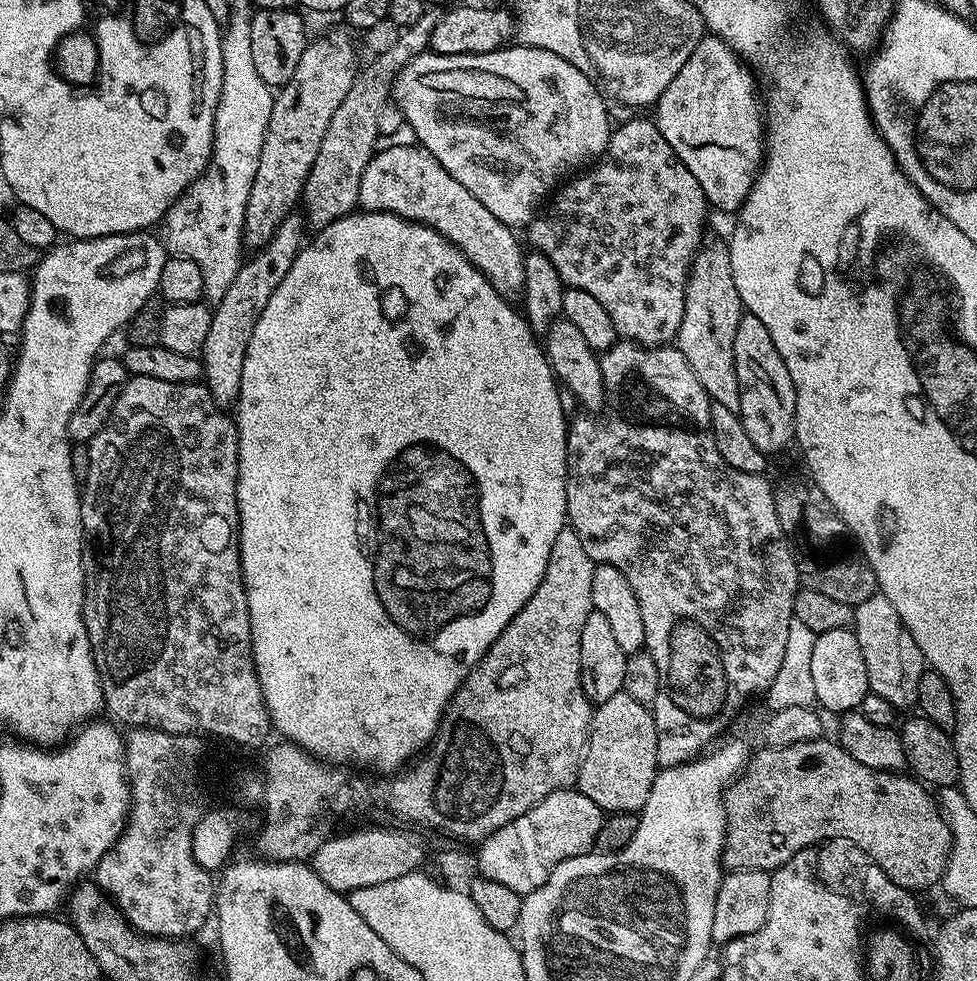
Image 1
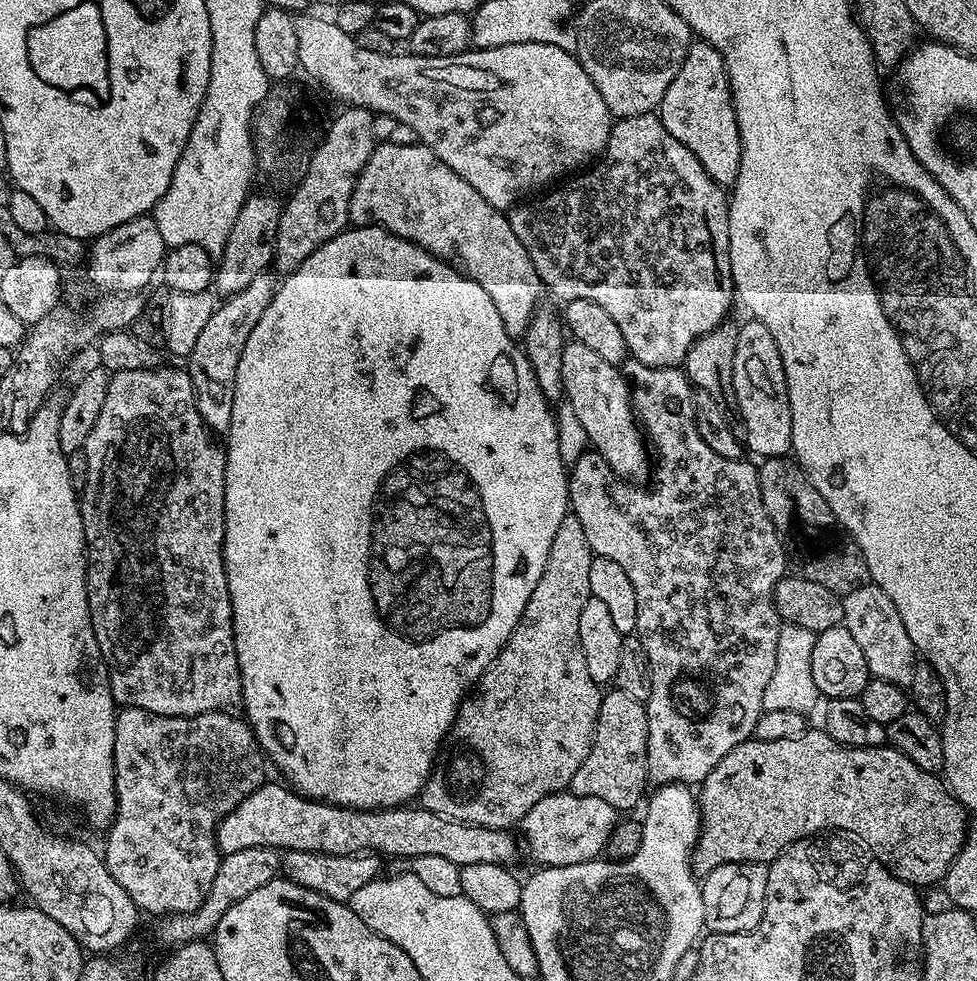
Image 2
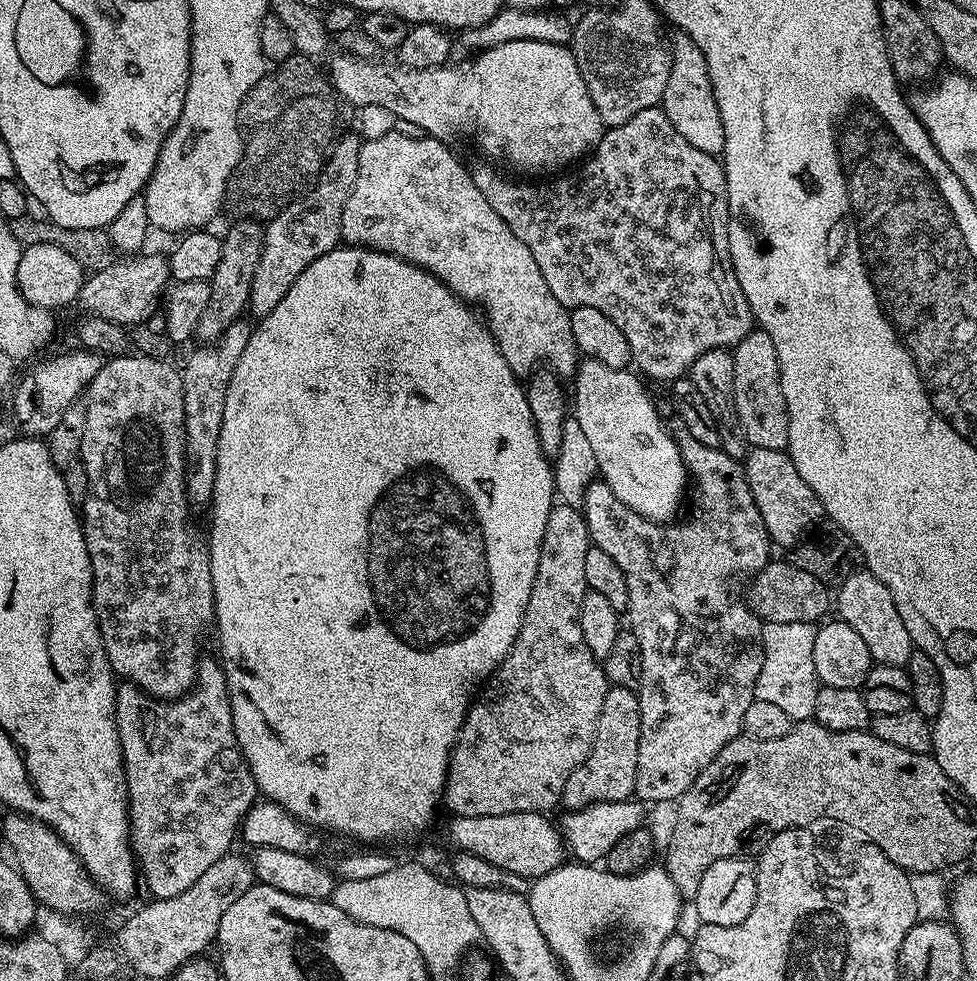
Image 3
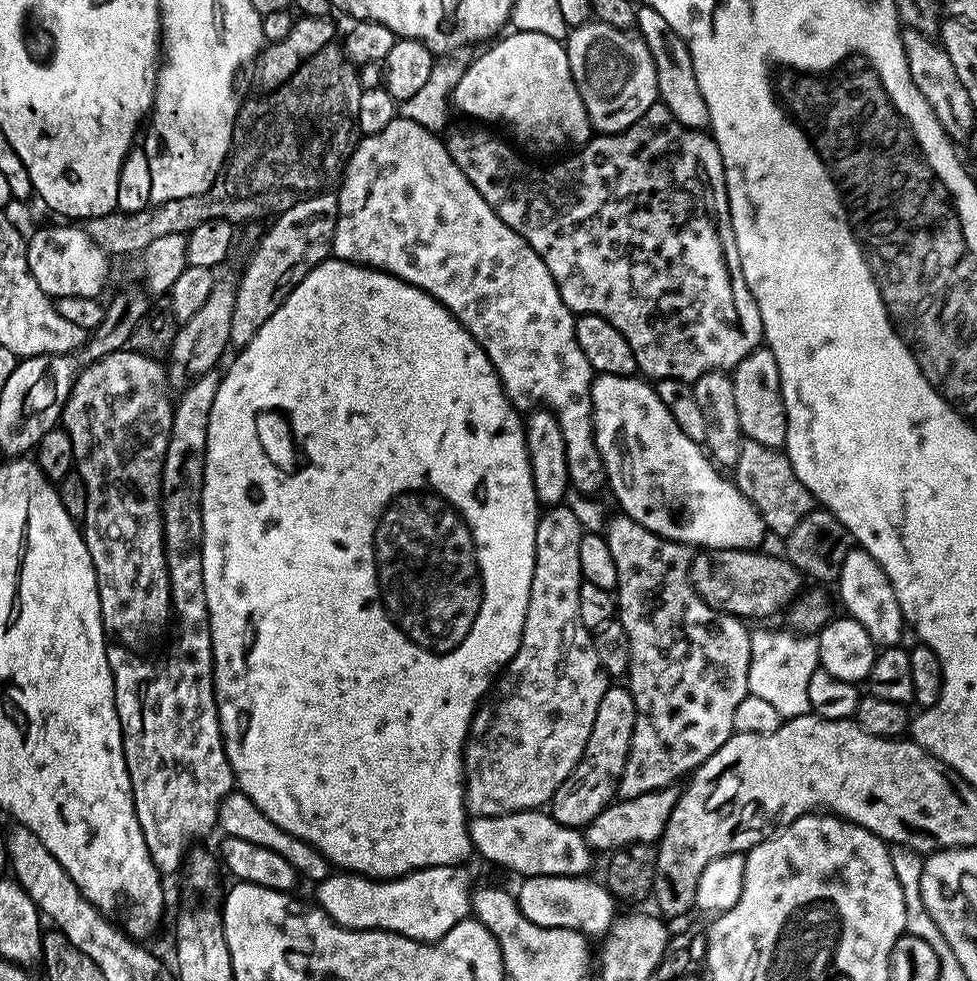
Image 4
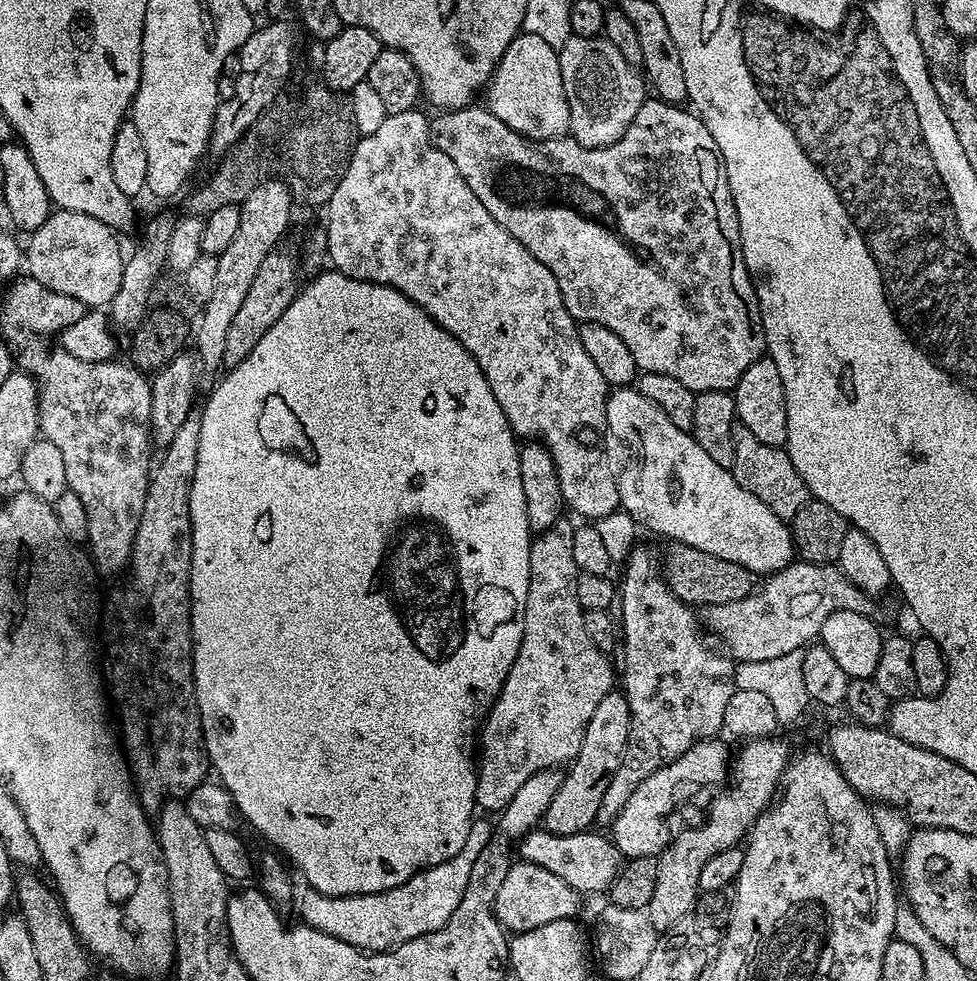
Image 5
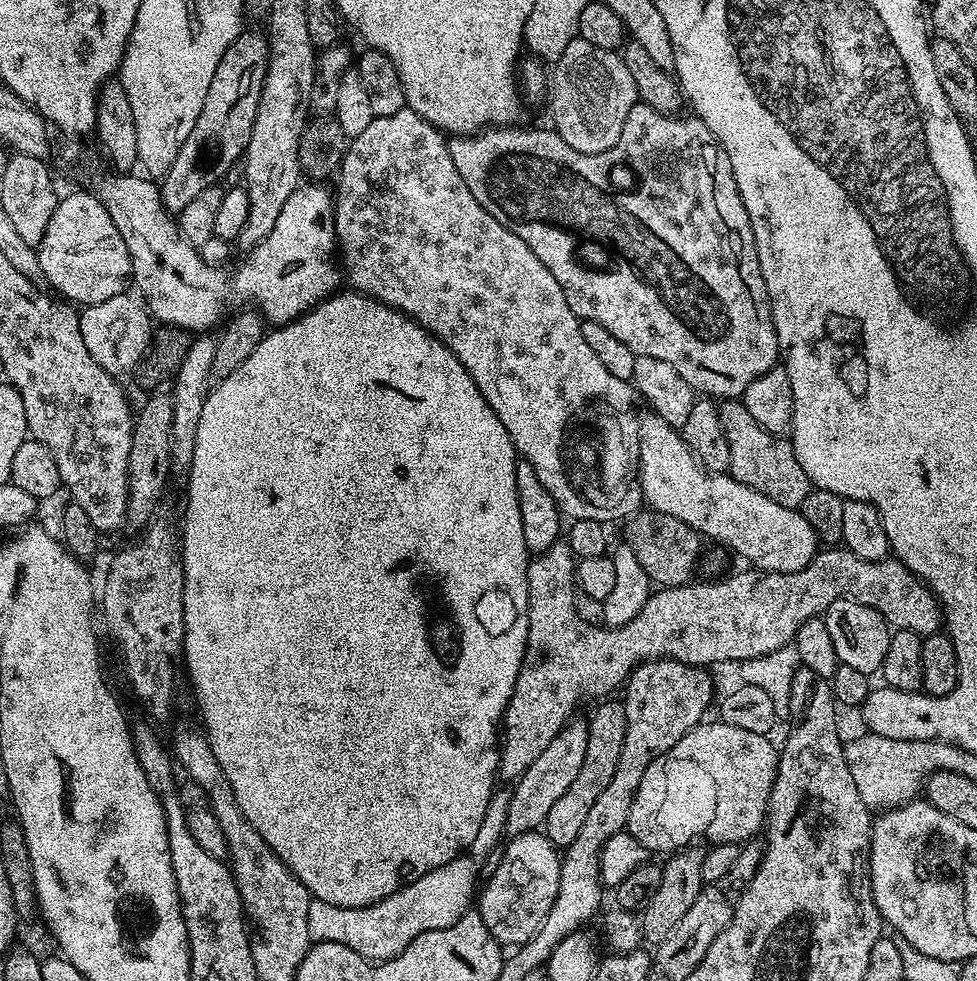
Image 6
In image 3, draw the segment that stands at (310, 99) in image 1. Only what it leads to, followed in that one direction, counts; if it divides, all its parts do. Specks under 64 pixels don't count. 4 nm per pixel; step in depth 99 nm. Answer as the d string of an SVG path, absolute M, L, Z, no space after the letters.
M237 219L222 236L222 258L218 270L214 270L210 281L210 303L202 310L202 318L196 323L195 339L211 342L221 336L231 324L245 315L250 298L250 282L254 282L254 270L258 270L258 258L264 245L265 225L258 220Z

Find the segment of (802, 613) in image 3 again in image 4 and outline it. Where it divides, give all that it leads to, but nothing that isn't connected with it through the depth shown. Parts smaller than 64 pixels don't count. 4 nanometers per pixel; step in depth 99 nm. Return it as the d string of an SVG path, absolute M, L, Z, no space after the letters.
M735 548L722 550L718 558L700 554L692 561L692 585L696 593L711 608L749 621L764 622L767 621L764 620L767 616L772 616L775 612L783 613L800 595L805 584L805 577L787 558L780 554L767 556L764 550Z

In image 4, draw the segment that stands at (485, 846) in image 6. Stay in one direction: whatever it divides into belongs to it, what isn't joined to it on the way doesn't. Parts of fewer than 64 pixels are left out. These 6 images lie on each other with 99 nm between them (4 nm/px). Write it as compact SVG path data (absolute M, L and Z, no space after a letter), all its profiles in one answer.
M458 864L434 866L400 876L396 880L373 880L371 876L358 876L340 870L315 885L314 900L329 918L338 922L338 926L343 928L382 930L405 936L411 940L431 942L442 939L450 930L454 930L454 926L458 926L458 922L469 919L472 911L474 882L468 877L466 869L467 867Z

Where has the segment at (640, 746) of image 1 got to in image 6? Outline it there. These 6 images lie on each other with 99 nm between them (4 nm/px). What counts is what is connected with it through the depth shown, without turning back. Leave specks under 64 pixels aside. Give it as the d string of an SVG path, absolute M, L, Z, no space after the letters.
M612 699L597 703L600 705L597 706L596 713L587 717L588 741L582 770L578 770L578 776L574 778L574 782L570 782L566 794L562 794L562 798L558 798L554 806L550 806L550 814L546 814L544 819L542 831L557 849L567 848L570 842L574 842L574 838L578 838L578 830L582 830L584 819L594 807L594 801L602 794L602 790L606 790L610 778L614 778L614 770L618 767L618 758L622 754L626 722L623 703L619 699Z

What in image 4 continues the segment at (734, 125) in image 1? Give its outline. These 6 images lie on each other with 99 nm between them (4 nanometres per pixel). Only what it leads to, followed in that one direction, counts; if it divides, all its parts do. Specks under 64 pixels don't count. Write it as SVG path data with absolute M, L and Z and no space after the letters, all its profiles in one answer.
M637 7L635 31L644 39L650 50L650 58L654 58L654 70L658 70L658 100L670 110L670 114L682 126L704 130L709 127L706 101L702 98L702 90L698 90L698 78L694 78L694 62L690 58L688 44L671 28L666 18L653 8Z

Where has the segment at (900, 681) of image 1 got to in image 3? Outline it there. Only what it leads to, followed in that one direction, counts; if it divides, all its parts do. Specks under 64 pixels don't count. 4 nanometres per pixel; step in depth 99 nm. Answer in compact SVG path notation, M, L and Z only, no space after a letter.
M853 570L843 584L839 585L837 594L834 596L834 608L838 611L839 619L846 622L866 642L866 650L870 650L873 661L878 664L889 664L890 666L907 665L914 651L914 645L910 634L906 634L906 625L902 623L902 618L898 618L898 606L878 582L878 578L873 572L867 570Z

